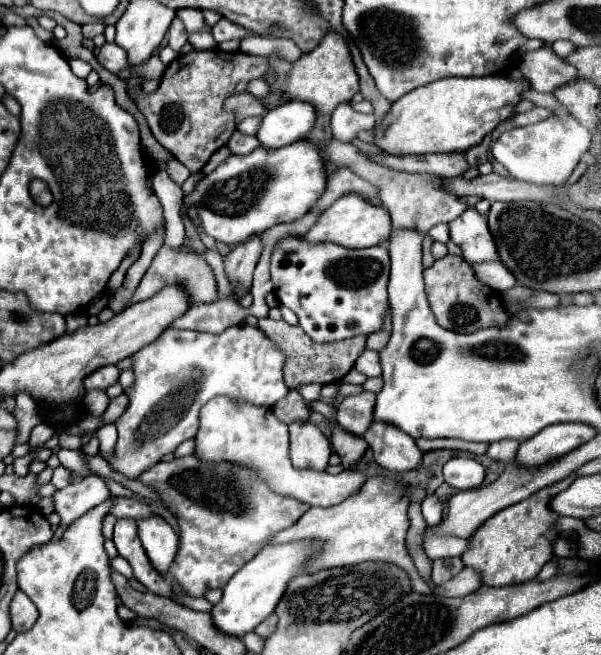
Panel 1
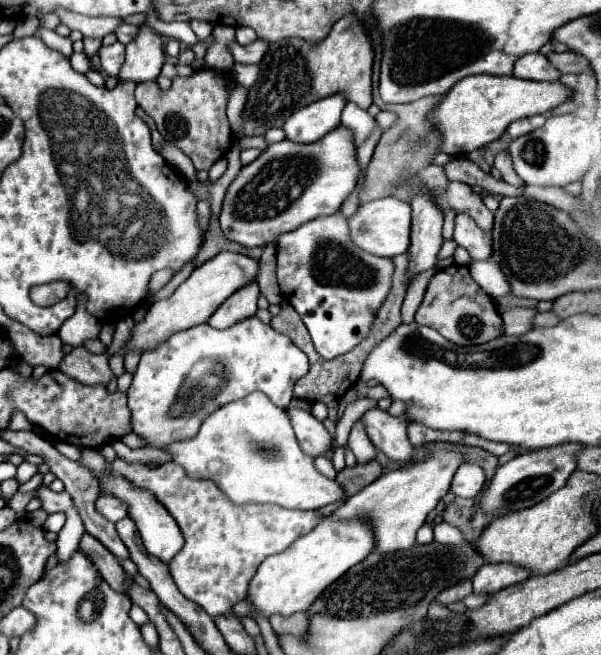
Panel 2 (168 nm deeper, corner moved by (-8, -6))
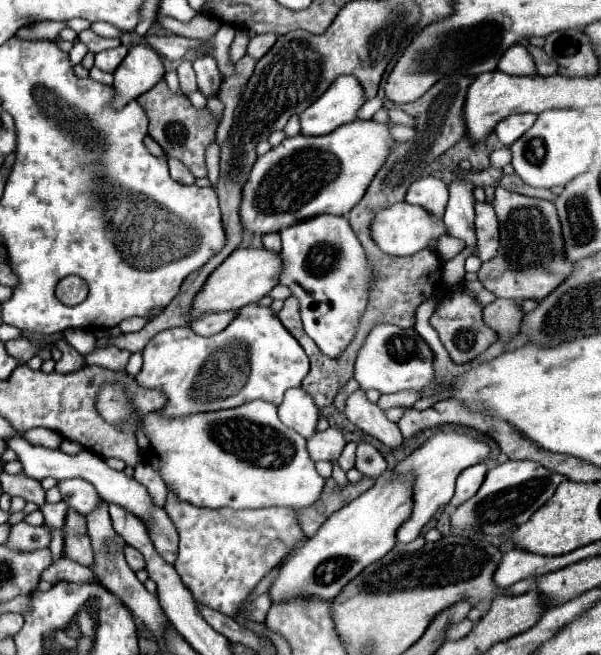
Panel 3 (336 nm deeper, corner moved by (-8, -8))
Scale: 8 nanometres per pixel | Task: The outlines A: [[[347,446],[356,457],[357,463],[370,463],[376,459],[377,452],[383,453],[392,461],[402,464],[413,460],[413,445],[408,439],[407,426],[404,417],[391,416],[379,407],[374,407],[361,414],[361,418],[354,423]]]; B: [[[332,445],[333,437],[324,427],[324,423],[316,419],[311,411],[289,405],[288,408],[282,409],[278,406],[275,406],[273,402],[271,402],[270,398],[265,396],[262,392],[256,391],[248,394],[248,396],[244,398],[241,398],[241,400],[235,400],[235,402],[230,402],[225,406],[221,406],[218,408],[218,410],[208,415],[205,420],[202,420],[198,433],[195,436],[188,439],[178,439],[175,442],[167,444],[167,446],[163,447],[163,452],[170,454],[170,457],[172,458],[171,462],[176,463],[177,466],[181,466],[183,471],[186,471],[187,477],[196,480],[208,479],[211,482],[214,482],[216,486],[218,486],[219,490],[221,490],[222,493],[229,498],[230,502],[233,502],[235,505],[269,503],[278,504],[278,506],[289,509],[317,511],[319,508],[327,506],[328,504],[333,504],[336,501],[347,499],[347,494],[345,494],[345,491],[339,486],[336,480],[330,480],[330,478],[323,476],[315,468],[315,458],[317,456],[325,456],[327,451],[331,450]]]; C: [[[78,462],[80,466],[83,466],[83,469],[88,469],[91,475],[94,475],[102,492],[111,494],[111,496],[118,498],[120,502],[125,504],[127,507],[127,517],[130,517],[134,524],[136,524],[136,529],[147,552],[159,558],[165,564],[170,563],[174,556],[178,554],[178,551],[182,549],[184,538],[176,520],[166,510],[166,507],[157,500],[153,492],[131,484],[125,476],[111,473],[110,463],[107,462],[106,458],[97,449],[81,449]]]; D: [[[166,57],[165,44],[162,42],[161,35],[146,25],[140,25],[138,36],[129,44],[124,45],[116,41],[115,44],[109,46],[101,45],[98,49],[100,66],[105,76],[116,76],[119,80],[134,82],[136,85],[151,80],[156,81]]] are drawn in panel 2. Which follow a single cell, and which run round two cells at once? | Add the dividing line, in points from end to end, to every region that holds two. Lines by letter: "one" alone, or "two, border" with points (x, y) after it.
A: two, border (360, 419), (359, 421), (365, 430), (366, 436), (377, 451)
B: two, border (285, 409), (285, 414), (289, 419), (299, 446), (305, 453), (310, 454), (314, 458)
C: one
D: two, border (125, 45), (124, 60), (117, 73), (118, 76)

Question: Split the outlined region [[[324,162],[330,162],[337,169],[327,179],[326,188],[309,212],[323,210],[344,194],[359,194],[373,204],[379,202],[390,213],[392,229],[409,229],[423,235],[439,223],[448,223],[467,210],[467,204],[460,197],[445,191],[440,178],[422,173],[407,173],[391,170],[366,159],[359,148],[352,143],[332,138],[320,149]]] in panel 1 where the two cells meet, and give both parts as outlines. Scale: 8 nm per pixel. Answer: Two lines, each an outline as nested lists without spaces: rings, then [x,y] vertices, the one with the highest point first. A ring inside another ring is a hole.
[[[332,138],[326,146],[320,149],[324,162],[330,162],[337,169],[348,168],[357,176],[378,187],[380,195],[378,202],[390,213],[392,229],[409,229],[423,235],[439,223],[448,223],[467,210],[467,204],[460,197],[445,191],[440,178],[422,173],[407,173],[391,170],[366,159],[359,148],[352,143],[342,142]]]
[[[340,168],[336,169],[332,176],[327,179],[324,192],[316,200],[309,212],[322,213],[340,196],[349,193],[359,194],[366,201],[370,201],[373,204],[378,202],[380,195],[378,187],[369,184],[368,181],[363,180],[363,178],[360,178],[360,176],[357,176],[356,173],[351,172],[348,168]]]

